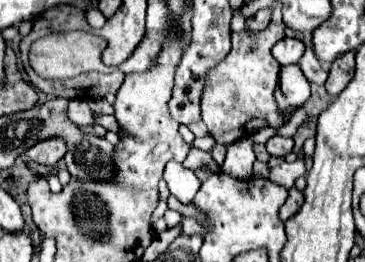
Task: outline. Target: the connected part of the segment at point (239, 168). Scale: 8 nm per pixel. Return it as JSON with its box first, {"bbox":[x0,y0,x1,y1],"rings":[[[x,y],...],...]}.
{"bbox":[222,137,256,179],"rings":[[[246,137],[246,139],[236,141],[236,145],[228,147],[222,171],[232,175],[234,179],[250,179],[254,161],[256,161],[256,157],[252,151],[252,139]]]}

